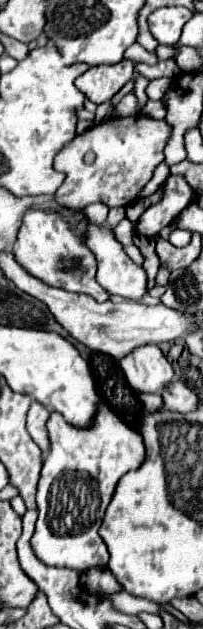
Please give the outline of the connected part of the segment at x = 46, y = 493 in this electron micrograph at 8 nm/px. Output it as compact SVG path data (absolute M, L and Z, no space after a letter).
M101 403L97 405L91 427L69 425L57 411L49 413L45 427L49 451L43 453L41 477L37 483L39 519L31 537L31 547L43 563L53 567L75 571L105 567L109 553L99 535L99 527L121 475L137 469L145 459L143 439Z

